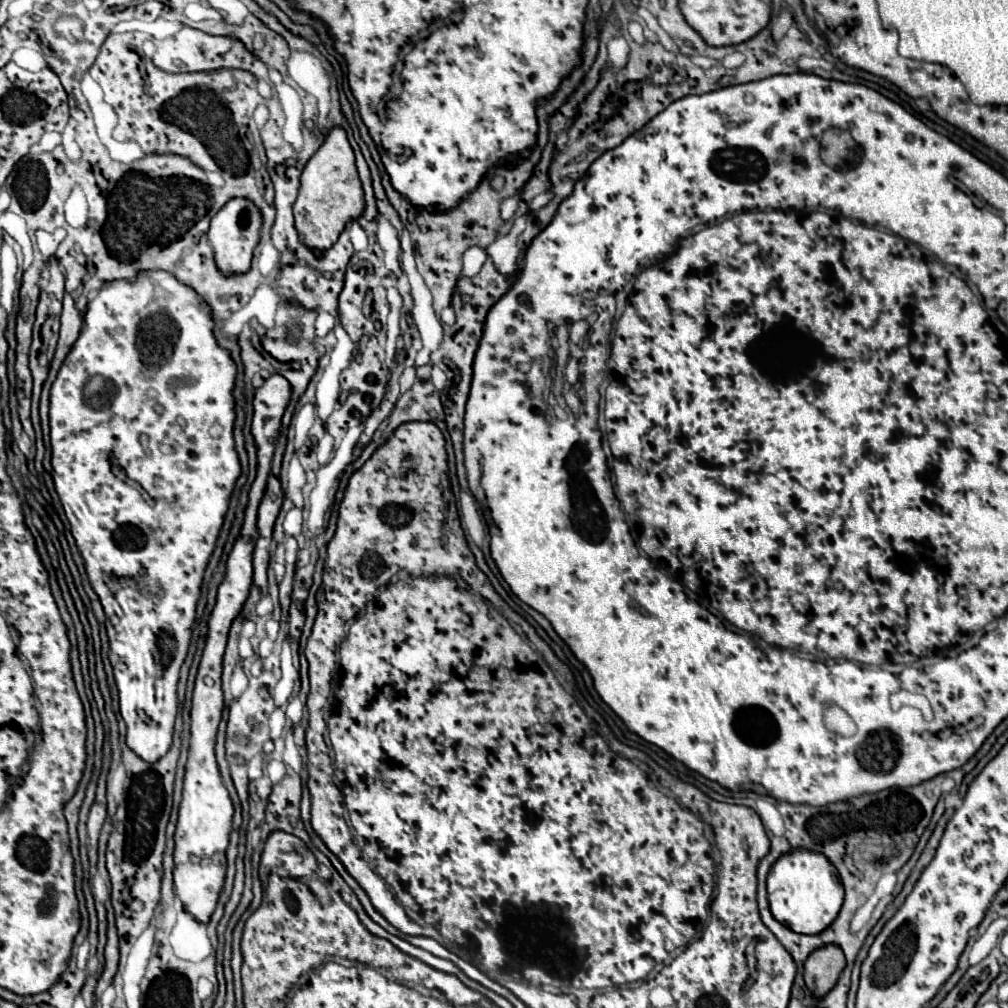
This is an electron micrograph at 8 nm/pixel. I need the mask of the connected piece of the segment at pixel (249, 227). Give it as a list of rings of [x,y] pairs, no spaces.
[[[233,198],[217,212],[217,216],[211,220],[207,236],[215,252],[215,264],[219,272],[223,272],[223,276],[235,276],[249,270],[253,250],[259,242],[259,228],[261,228],[261,214],[249,200]]]

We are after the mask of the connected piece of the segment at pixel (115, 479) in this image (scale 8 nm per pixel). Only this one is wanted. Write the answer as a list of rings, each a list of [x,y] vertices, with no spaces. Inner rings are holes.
[[[155,270],[155,272],[141,272],[137,276],[137,282],[133,282],[133,284],[125,282],[125,280],[109,282],[99,292],[95,292],[91,296],[91,302],[89,302],[85,318],[83,318],[81,336],[73,344],[69,356],[65,358],[65,362],[57,374],[57,380],[51,386],[51,410],[49,410],[51,450],[53,450],[51,475],[55,480],[55,490],[59,490],[59,498],[61,498],[65,516],[71,524],[71,534],[73,534],[77,548],[79,548],[79,554],[85,562],[85,570],[87,570],[91,588],[99,596],[103,610],[105,610],[105,618],[107,618],[105,624],[107,624],[109,648],[111,648],[109,662],[113,666],[115,684],[119,690],[121,716],[127,724],[127,746],[141,760],[147,760],[149,764],[155,764],[155,760],[163,758],[171,746],[173,724],[175,724],[175,716],[177,716],[179,668],[187,656],[203,572],[205,572],[209,556],[215,548],[215,542],[217,542],[217,536],[219,536],[219,530],[223,524],[223,516],[229,506],[229,496],[231,496],[233,484],[241,474],[233,436],[235,402],[233,402],[231,390],[235,386],[235,374],[237,374],[237,368],[235,368],[229,352],[215,342],[213,320],[209,316],[207,304],[191,288],[177,282],[169,272]],[[139,436],[147,436],[147,446],[151,450],[149,454],[143,450]],[[161,444],[171,446],[173,452],[163,454]],[[155,578],[165,588],[165,596],[161,600],[153,598],[145,590],[145,584],[153,584]]]

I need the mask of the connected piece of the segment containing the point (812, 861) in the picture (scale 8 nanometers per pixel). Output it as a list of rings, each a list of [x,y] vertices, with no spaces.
[[[793,850],[783,854],[771,866],[767,876],[767,894],[773,918],[793,932],[807,936],[823,932],[835,916],[839,916],[843,906],[843,886],[835,866],[823,854],[809,850]]]

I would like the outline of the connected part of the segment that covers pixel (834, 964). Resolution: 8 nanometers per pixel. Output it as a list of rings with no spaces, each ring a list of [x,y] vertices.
[[[823,946],[815,950],[805,962],[805,986],[817,998],[825,998],[835,988],[839,974],[845,968],[845,956],[837,946]]]

